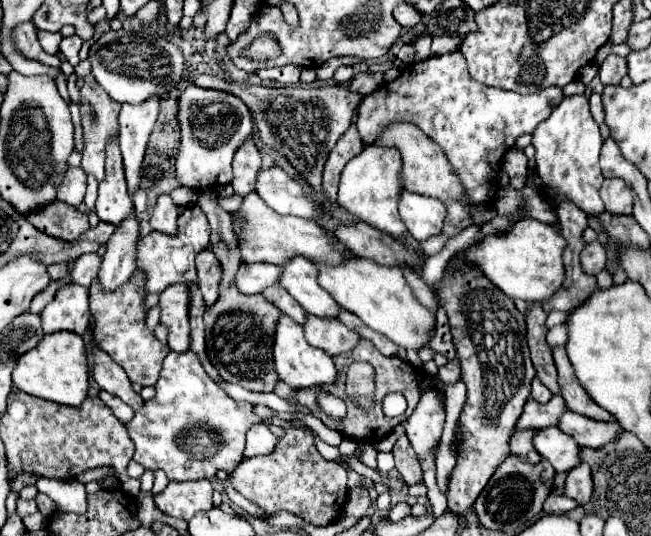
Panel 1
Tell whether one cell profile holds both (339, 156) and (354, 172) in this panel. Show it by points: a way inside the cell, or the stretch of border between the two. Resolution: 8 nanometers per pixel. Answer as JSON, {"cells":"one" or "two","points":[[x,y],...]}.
{"cells":"two","points":[[336,202],[340,178],[346,164],[352,158],[358,156],[365,148],[365,145]]}

